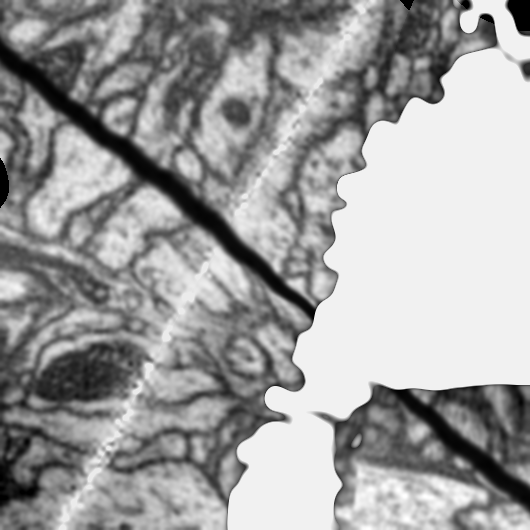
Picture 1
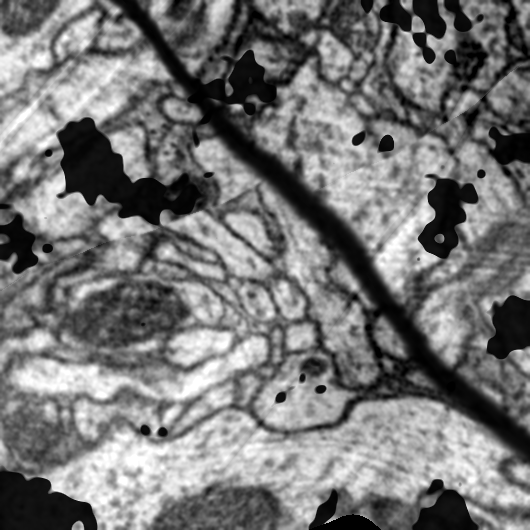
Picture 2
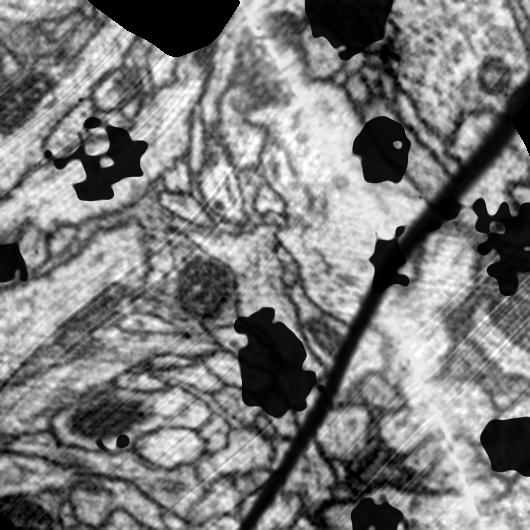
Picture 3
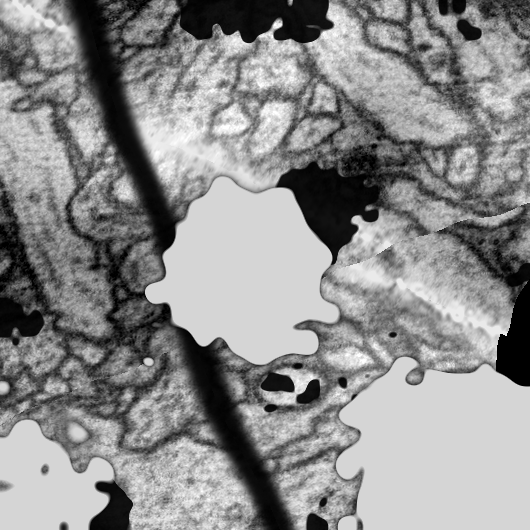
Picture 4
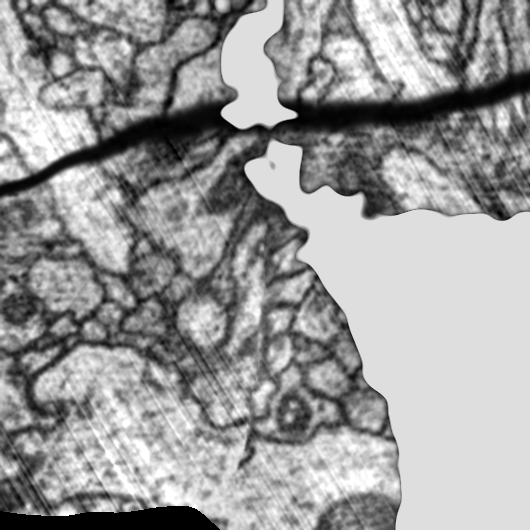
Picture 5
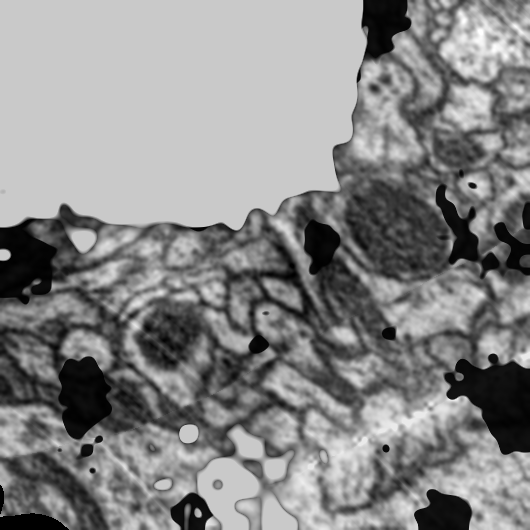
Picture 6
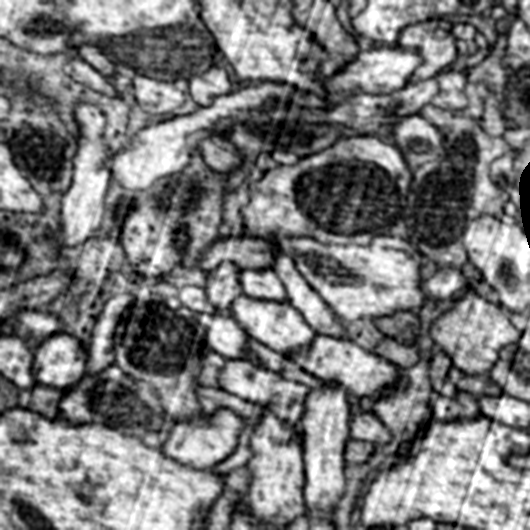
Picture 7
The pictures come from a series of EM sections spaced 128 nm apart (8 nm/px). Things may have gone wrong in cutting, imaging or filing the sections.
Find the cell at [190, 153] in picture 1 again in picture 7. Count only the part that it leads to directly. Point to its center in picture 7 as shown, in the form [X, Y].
[158, 97]

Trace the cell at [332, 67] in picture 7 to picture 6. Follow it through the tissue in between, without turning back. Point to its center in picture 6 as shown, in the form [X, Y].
[403, 46]

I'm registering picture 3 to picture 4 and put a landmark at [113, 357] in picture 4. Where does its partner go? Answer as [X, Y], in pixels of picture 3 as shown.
[398, 455]

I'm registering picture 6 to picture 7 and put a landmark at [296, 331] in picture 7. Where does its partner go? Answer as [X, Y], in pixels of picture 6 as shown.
[357, 351]

